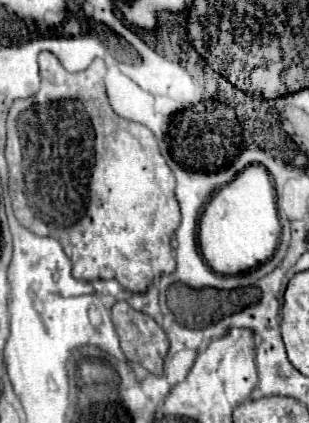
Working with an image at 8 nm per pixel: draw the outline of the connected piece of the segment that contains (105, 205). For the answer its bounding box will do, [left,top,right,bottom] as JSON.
[24,51,180,293]

